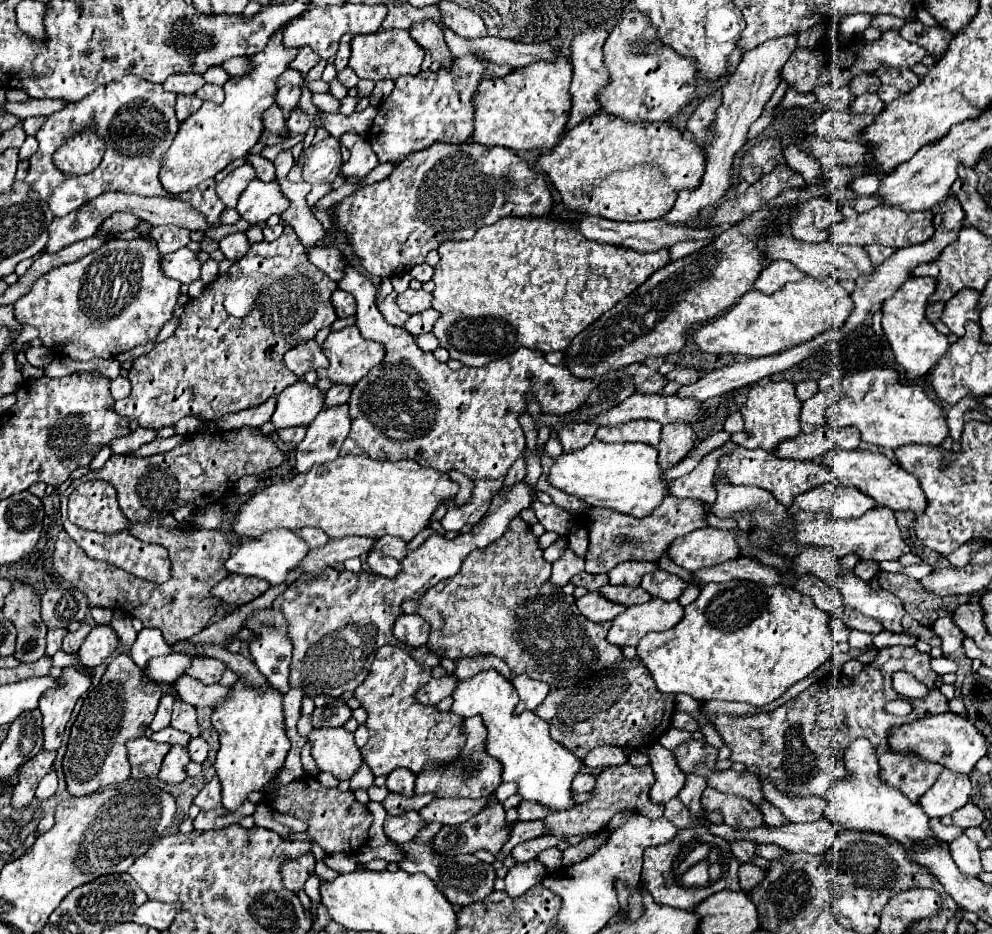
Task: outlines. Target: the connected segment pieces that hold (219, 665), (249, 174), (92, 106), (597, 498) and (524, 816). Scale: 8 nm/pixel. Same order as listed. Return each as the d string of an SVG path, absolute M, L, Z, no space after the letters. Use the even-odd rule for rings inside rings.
M197 658L193 666L187 670L191 678L197 678L203 684L217 684L225 672L227 664L213 658Z
M243 164L241 168L233 170L229 176L225 176L219 184L217 184L217 196L223 200L223 204L227 208L235 208L241 192L247 188L247 184L255 180L255 172L249 164Z
M123 76L119 82L105 84L85 96L81 102L73 102L61 112L55 112L37 132L39 150L29 158L29 170L25 182L39 192L55 216L65 216L103 192L125 192L139 196L165 196L161 188L161 156L175 140L181 122L175 116L175 94L163 90L161 84L141 80L139 76ZM93 126L97 136L105 142L107 150L101 164L83 176L69 176L55 168L53 152L69 136Z
M593 438L593 442L581 450L575 450L569 454L563 452L559 458L555 458L555 464L549 474L549 484L585 500L589 506L611 508L623 514L633 514L635 518L645 518L653 514L653 510L667 496L665 470L659 464L657 448L649 448L649 444L605 444L605 442L599 442L597 438Z
M523 800L519 806L517 806L517 812L519 812L519 820L543 820L547 814L551 814L551 810L547 810L545 806L541 804L533 804L533 802L527 802Z

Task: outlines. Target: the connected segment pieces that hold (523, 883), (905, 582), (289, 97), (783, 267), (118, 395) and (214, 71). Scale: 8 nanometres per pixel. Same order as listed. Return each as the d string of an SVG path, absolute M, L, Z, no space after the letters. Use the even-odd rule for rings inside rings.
M529 860L527 864L515 864L505 876L505 892L517 898L529 888L533 888L535 884L539 884L541 878L545 876L547 876L547 870L537 860Z
M879 572L879 586L891 590L897 598L903 600L907 614L917 620L923 626L931 626L937 618L941 616L949 616L957 606L967 604L971 600L971 596L933 596L929 594L925 588L921 588L921 584L905 574L891 574L891 572Z
M283 86L277 90L277 96L275 96L275 102L279 104L279 108L289 114L297 102L299 102L299 96L301 96L301 88L299 86Z
M777 260L777 262L771 262L761 274L759 278L755 280L755 290L763 292L763 294L773 294L777 292L779 288L783 288L783 284L787 282L797 282L805 278L805 274L801 270L797 270L791 262L787 260Z
M119 376L115 380L111 380L111 394L115 400L121 400L125 396L129 396L131 392L131 382L125 376Z
M213 66L213 68L209 68L203 76L205 76L207 82L213 82L213 84L217 84L217 86L223 86L223 84L227 82L227 78L229 78L229 74L227 74L221 66Z

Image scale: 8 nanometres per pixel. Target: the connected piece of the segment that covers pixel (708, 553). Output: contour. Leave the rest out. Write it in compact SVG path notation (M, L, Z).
M707 526L691 532L689 536L677 538L673 544L669 544L667 556L677 566L689 572L699 572L701 568L713 568L737 558L739 546L733 532Z

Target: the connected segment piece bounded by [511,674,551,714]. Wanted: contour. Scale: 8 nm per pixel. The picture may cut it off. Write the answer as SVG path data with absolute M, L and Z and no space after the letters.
M525 674L513 678L511 682L513 682L513 686L515 686L517 694L519 694L519 704L515 706L515 714L517 712L525 712L525 710L535 710L545 700L545 696L551 690L545 682L531 680Z

